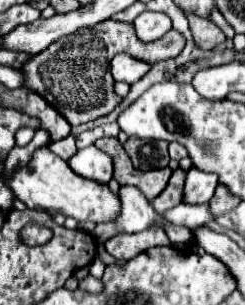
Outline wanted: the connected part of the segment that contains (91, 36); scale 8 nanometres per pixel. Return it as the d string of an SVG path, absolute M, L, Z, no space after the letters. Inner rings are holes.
M107 19L99 25L83 27L77 33L63 35L55 39L45 51L37 53L35 57L29 57L29 61L25 61L21 67L25 75L23 87L41 95L69 121L71 127L77 127L81 123L87 123L111 113L121 103L121 99L115 99L115 93L113 93L115 81L109 71L105 71L103 75L105 83L101 89L101 53L103 51L107 61L111 61L117 53L129 53L131 57L141 59L145 63L157 63L163 59L177 57L183 51L183 45L185 45L185 39L175 29L167 31L155 43L143 43L141 39L137 39L131 23L119 23L119 21ZM81 67L85 71L81 71Z

